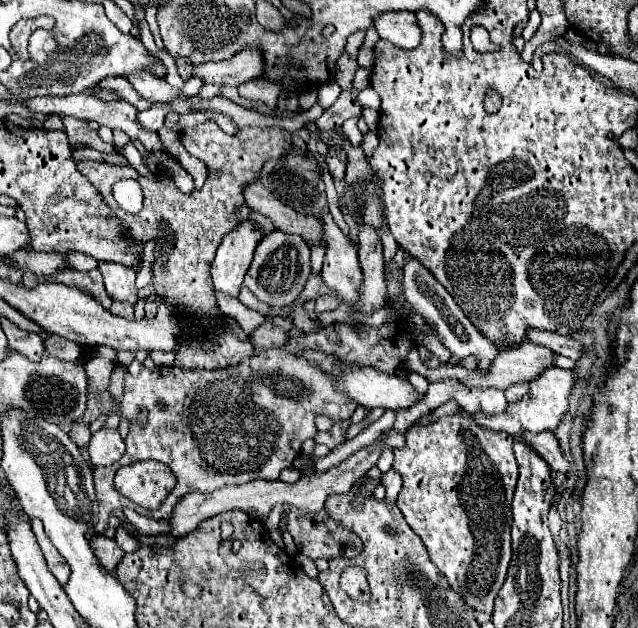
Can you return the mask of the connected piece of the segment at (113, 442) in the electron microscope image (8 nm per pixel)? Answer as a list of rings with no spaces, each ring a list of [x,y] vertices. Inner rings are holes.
[[[100,428],[98,432],[94,432],[88,446],[92,468],[116,464],[122,458],[124,448],[124,440],[116,428]]]

